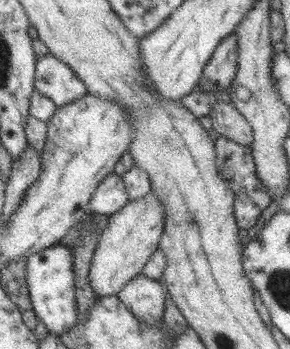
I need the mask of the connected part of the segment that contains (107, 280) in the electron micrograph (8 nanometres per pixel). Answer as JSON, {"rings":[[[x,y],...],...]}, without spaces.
{"rings":[[[151,191],[144,197],[129,201],[117,213],[108,217],[108,224],[99,234],[96,249],[89,263],[88,284],[94,290],[94,294],[100,298],[116,296],[128,281],[141,274],[144,264],[157,250],[162,228],[164,228],[162,204]]]}

